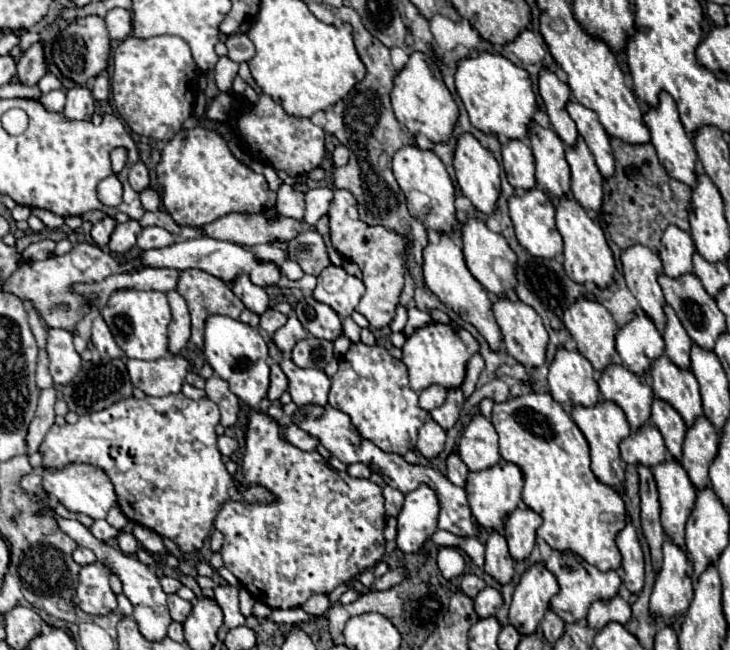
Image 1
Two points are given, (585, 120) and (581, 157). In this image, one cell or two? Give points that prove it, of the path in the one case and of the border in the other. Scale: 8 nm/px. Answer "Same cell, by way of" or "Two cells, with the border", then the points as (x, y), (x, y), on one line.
Two cells, with the border (579, 136), (584, 138), (588, 149), (594, 155), (600, 173), (605, 179)

